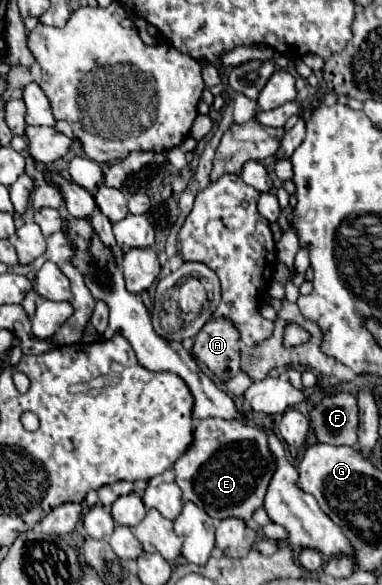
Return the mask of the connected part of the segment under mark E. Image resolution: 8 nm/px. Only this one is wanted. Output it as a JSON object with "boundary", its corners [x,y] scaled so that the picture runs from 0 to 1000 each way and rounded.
{"boundary":[[[539,715],[508,728],[508,756],[455,793],[476,855],[497,855],[560,889],[623,885],[649,892],[686,868],[696,834],[723,807],[723,783],[702,766],[702,742],[644,718]]]}

